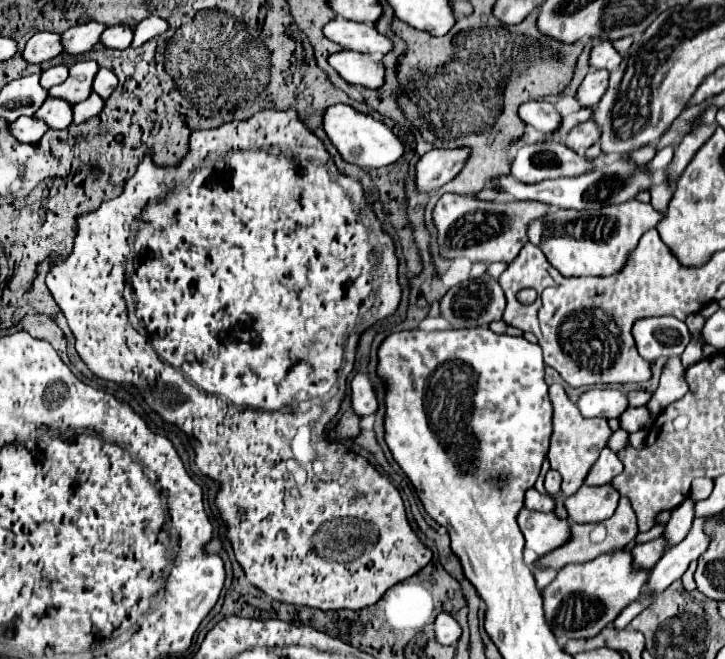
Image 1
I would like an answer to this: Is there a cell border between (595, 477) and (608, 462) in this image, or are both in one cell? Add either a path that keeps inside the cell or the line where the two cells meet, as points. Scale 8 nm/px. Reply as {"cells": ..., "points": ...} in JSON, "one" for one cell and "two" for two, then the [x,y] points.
{"cells":"one","points":[[603,471]]}

